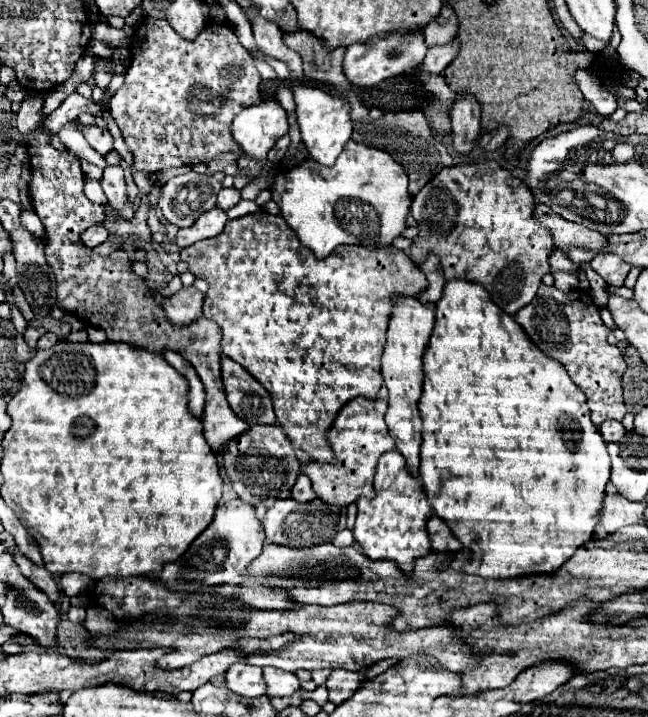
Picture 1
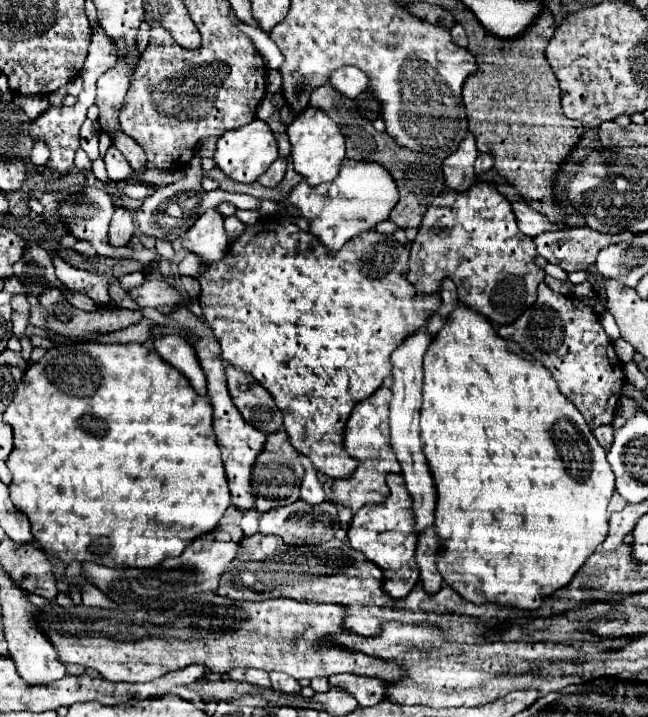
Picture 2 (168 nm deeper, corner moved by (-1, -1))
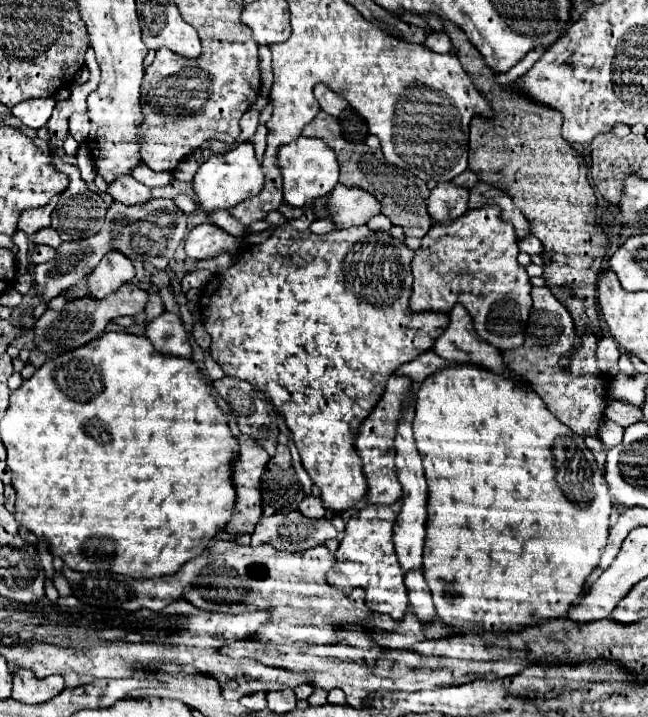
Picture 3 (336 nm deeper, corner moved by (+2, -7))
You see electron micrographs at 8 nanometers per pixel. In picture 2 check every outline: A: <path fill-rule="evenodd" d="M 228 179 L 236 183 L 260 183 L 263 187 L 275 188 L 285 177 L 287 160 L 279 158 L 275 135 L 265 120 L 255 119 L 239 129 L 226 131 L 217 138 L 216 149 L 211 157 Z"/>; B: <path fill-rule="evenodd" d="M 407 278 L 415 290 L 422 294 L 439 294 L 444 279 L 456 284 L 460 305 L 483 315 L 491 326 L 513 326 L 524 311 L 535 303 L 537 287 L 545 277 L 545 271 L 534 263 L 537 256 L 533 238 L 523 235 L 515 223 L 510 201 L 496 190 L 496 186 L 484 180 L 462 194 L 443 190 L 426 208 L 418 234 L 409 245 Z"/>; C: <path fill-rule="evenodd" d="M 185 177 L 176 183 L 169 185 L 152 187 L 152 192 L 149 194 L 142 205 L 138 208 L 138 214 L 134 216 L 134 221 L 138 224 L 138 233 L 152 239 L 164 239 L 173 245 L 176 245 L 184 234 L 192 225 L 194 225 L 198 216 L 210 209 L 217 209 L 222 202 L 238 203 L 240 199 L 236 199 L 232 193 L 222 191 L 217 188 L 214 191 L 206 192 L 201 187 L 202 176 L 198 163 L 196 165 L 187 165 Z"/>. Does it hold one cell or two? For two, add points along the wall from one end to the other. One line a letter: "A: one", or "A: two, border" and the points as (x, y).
A: two, border (279, 158), (257, 179), (258, 181)
B: one
C: one

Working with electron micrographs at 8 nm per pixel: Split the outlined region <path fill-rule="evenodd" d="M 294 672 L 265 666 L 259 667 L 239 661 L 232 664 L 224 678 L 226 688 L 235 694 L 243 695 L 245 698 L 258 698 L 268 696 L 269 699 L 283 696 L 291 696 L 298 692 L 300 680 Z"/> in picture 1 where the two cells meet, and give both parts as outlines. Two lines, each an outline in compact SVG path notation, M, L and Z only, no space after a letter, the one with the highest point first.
M239 661L230 666L224 678L227 682L226 688L235 694L243 695L245 698L258 698L266 695L262 667Z
M265 666L262 667L263 679L265 679L266 696L269 699L283 696L291 696L298 692L300 688L300 680L295 676L294 672Z

